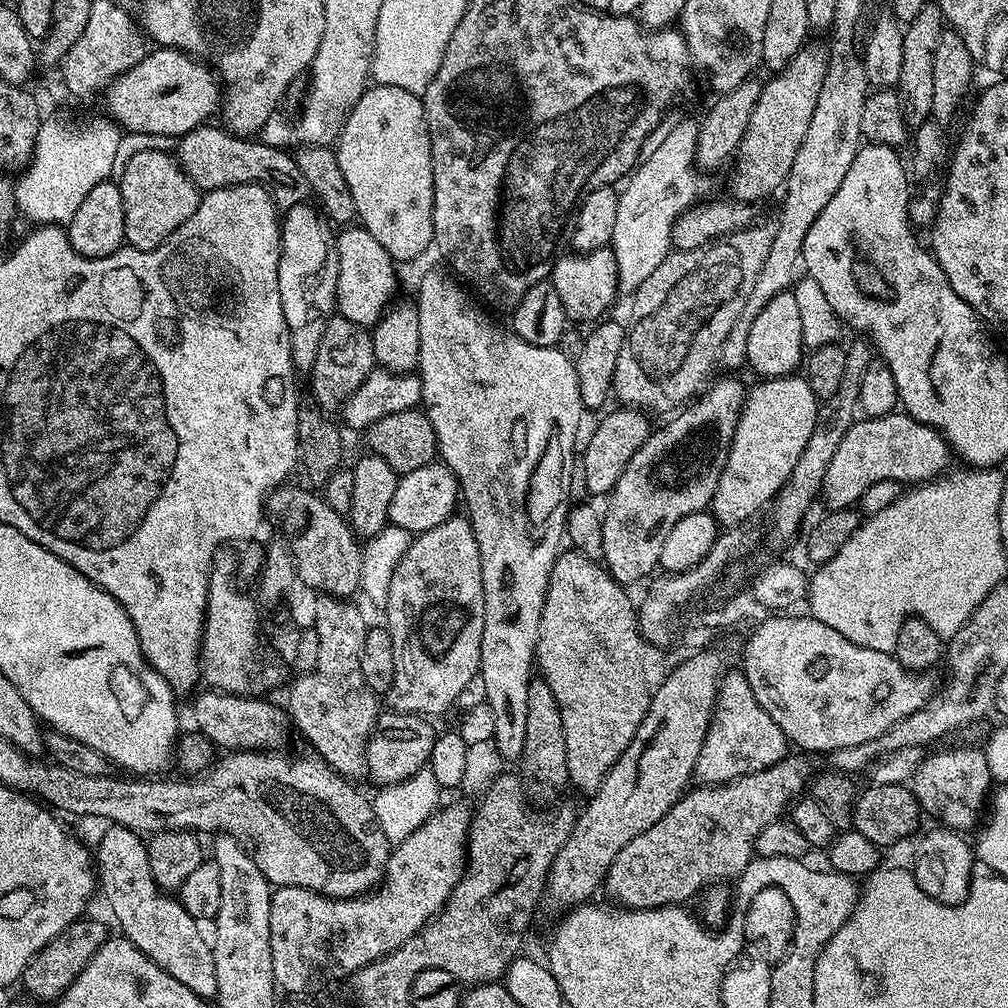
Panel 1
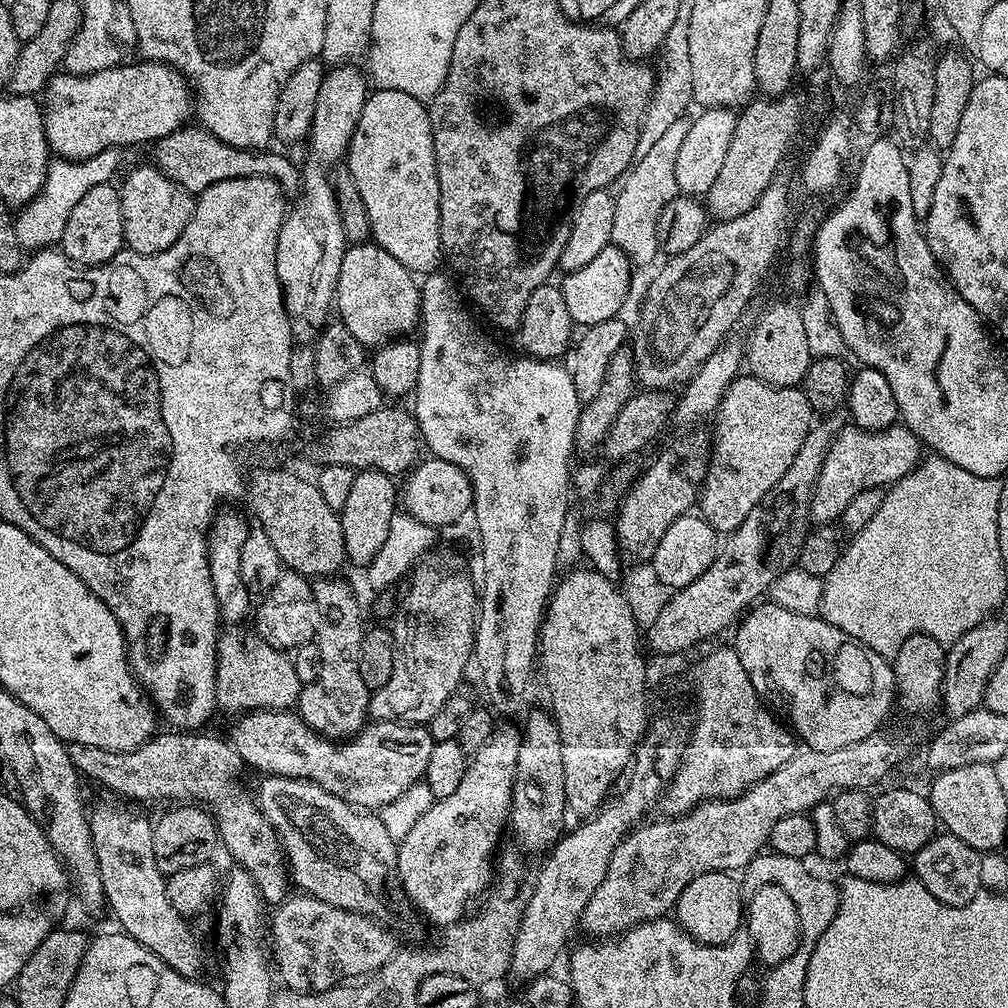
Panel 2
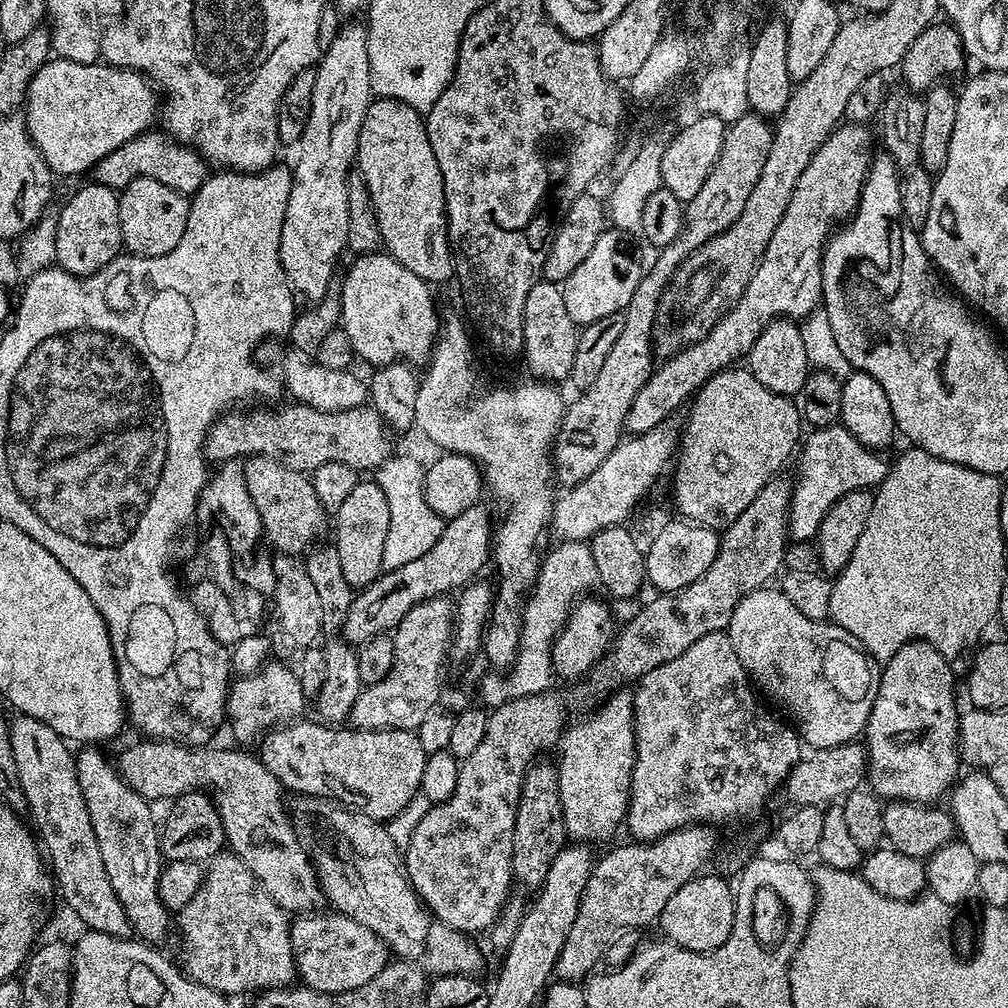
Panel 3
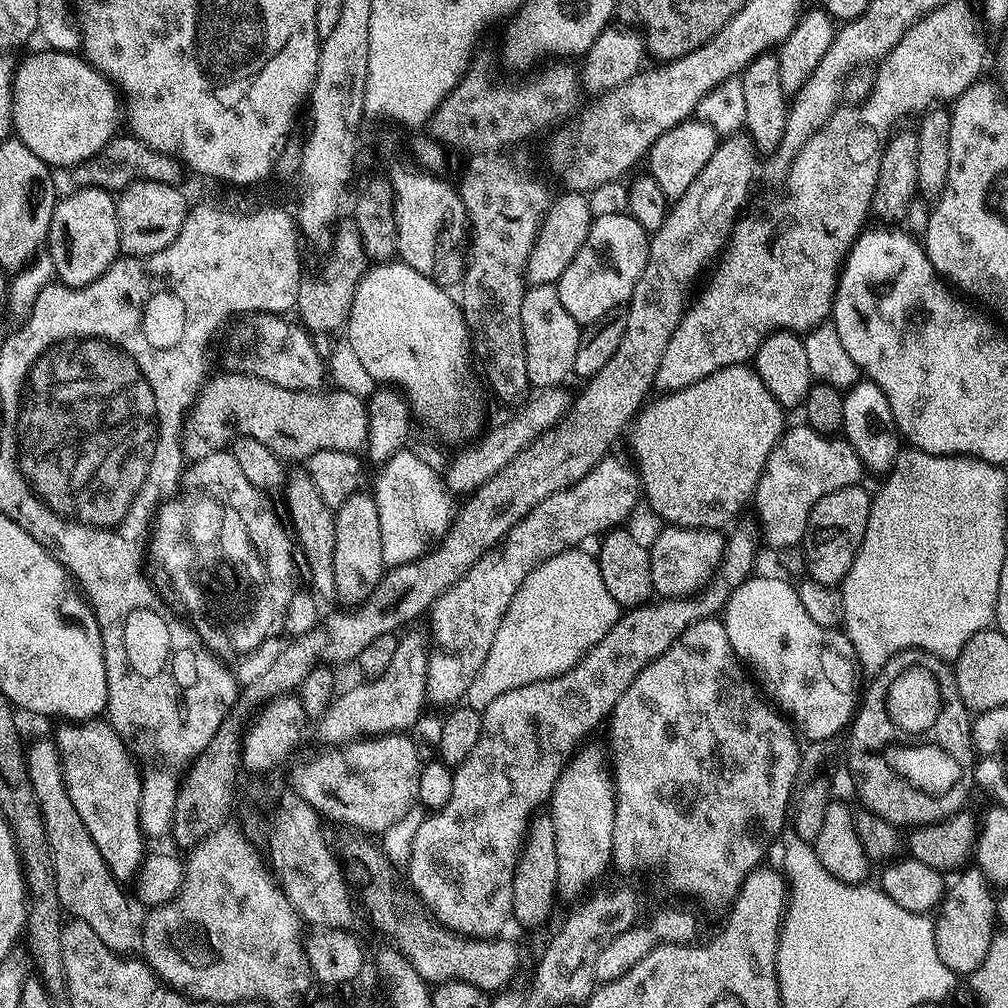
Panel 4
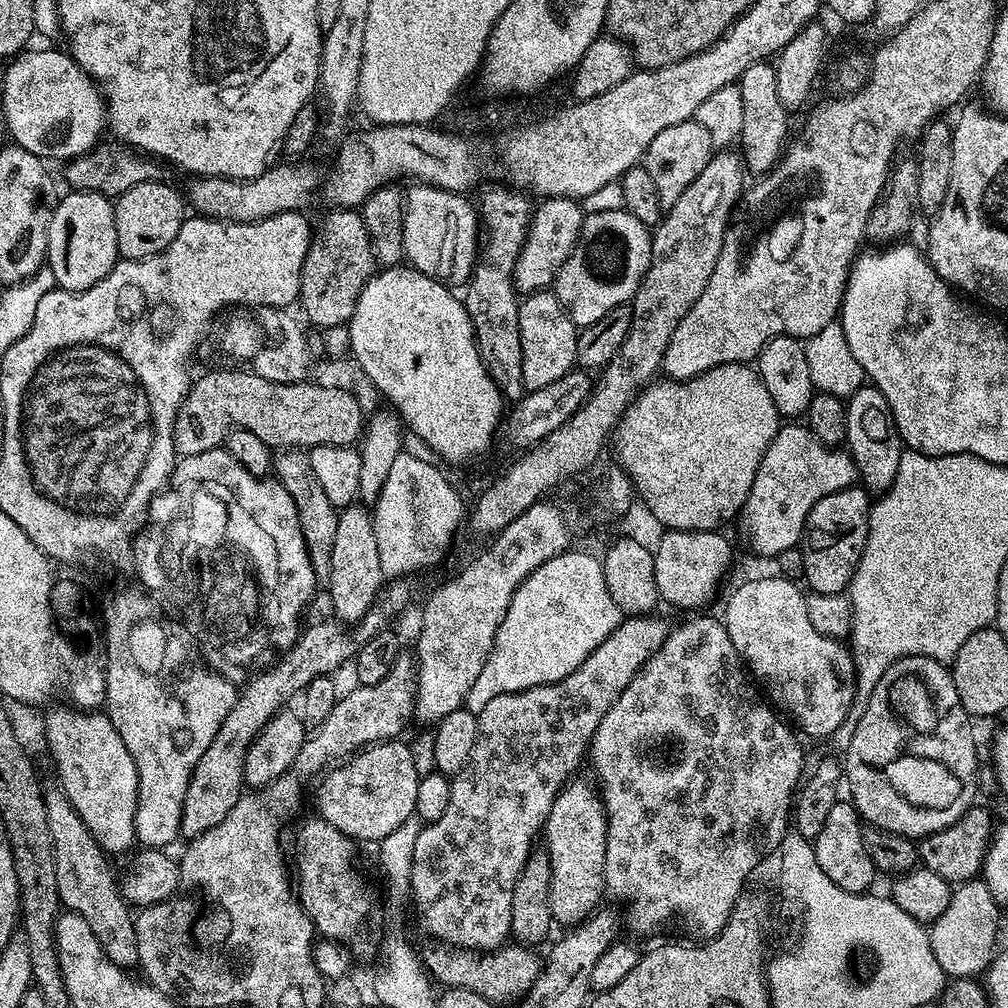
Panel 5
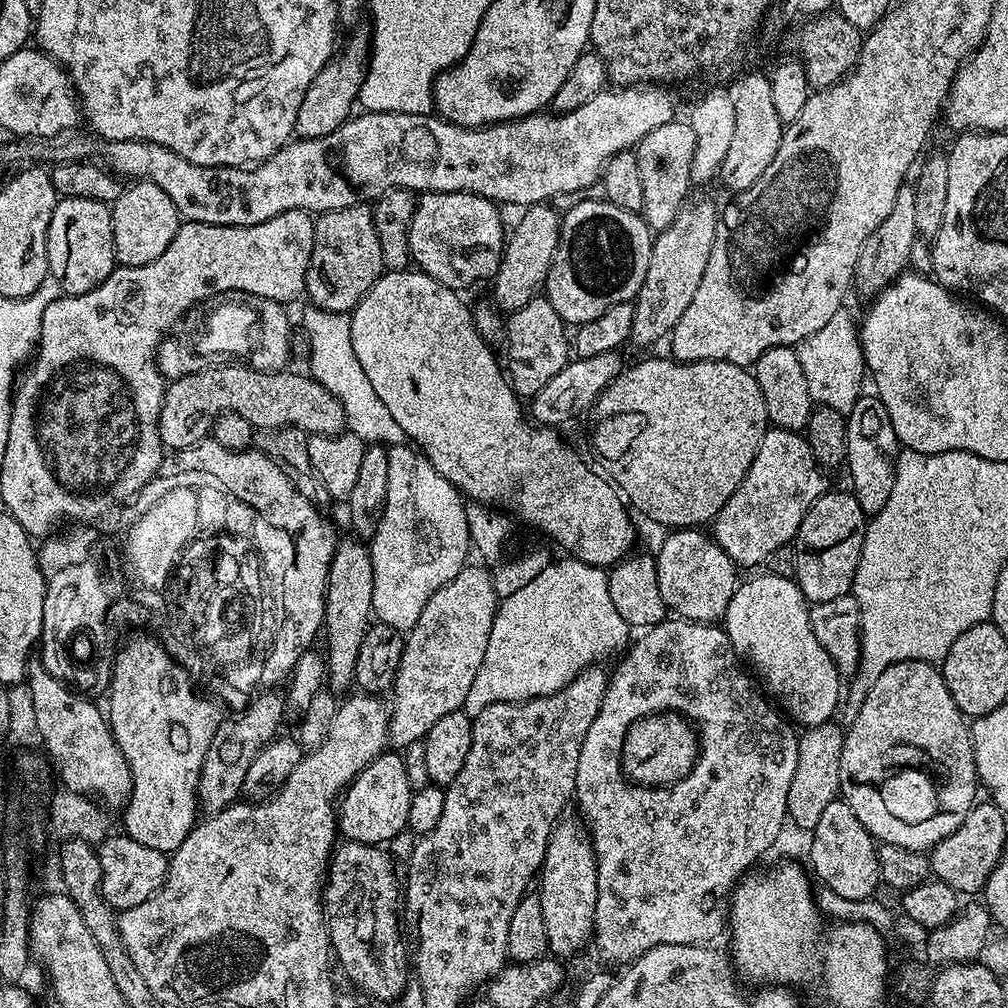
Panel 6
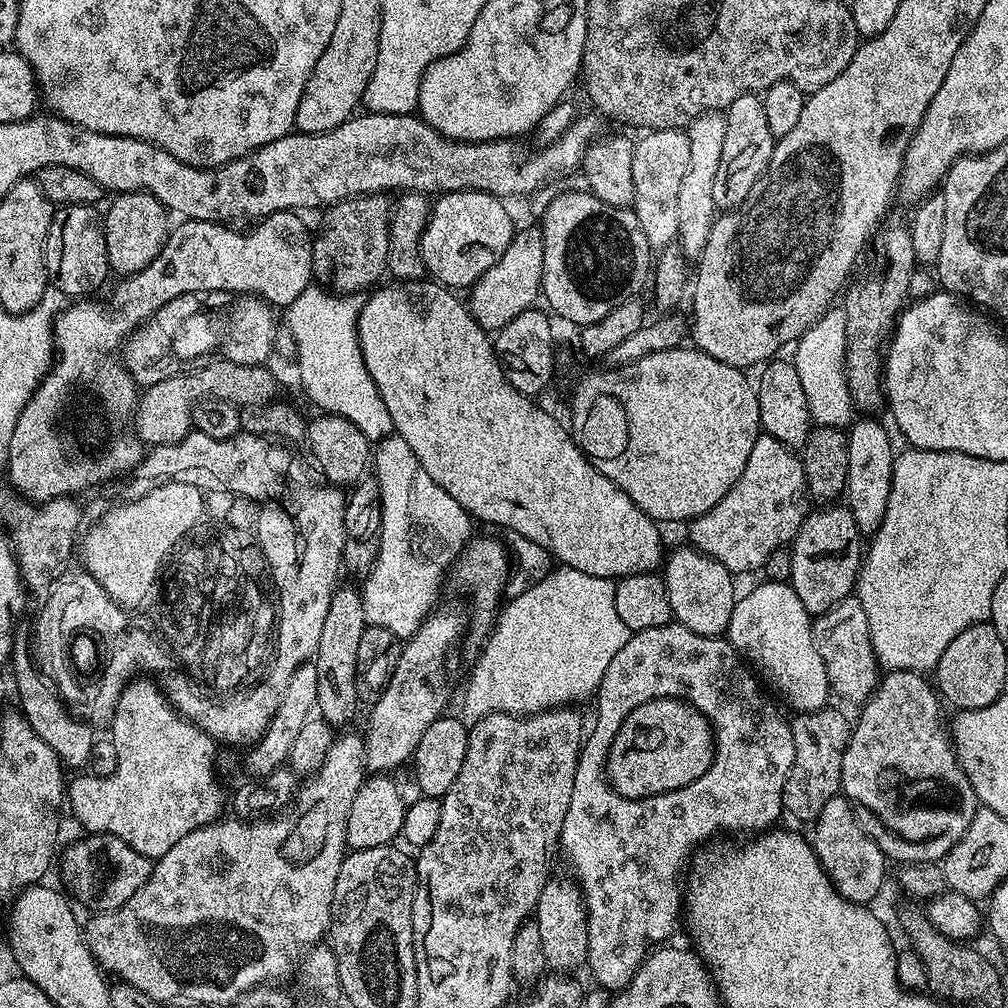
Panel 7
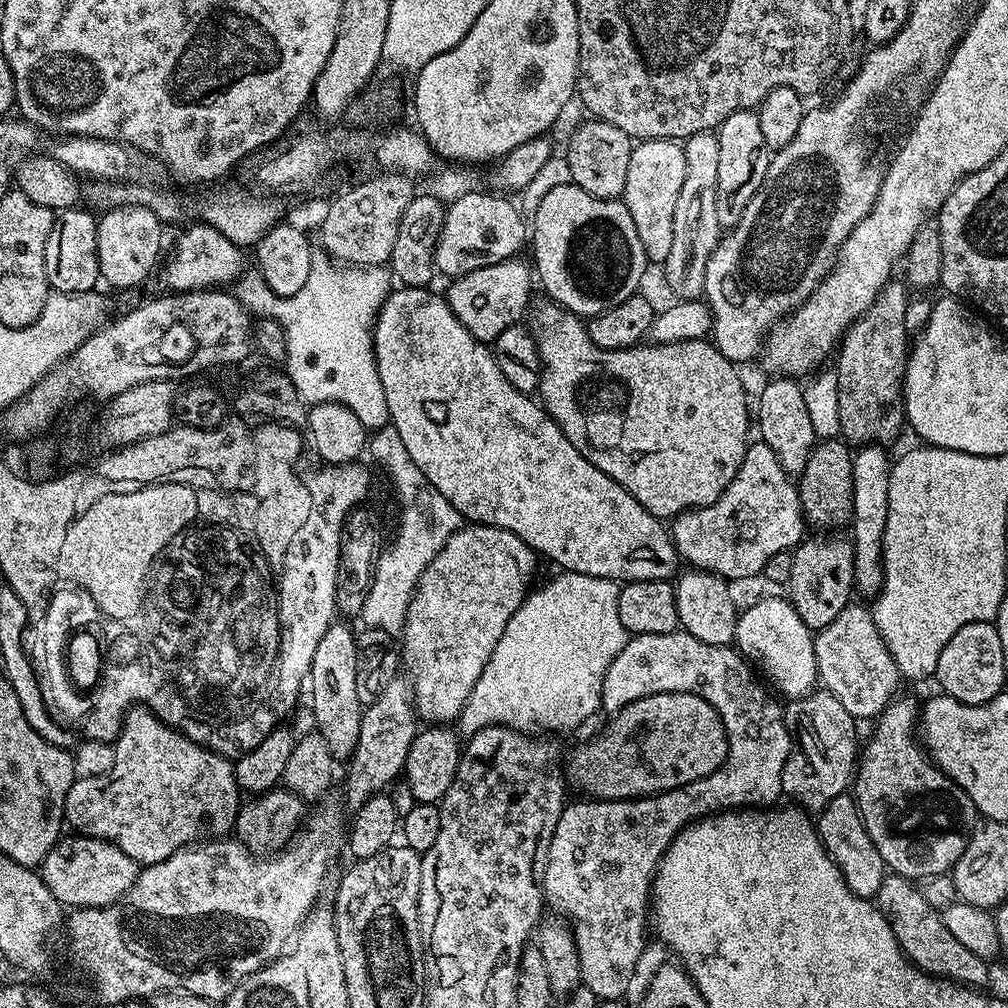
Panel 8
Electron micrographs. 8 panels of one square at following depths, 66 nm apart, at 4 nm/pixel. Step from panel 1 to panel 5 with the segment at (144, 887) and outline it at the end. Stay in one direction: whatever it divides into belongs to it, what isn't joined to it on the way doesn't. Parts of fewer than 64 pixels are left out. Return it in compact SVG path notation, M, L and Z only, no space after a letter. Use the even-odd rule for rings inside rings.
M49 707L44 716L44 740L56 763L59 791L74 806L98 846L109 857L131 853L136 839L138 770L136 759L126 750L122 734L114 730L110 718L100 710Z

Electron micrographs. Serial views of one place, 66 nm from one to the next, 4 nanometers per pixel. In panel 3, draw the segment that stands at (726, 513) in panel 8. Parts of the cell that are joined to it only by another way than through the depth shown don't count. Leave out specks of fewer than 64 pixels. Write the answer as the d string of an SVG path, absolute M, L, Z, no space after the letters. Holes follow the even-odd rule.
M839 422L829 428L812 428L809 433L803 437L798 452L800 465L796 468L792 486L788 527L793 541L811 541L822 526L822 518L826 518L830 506L834 506L842 494L863 488L875 489L886 478L890 467L889 461L884 461L877 449L862 446L862 442L858 442L858 438Z

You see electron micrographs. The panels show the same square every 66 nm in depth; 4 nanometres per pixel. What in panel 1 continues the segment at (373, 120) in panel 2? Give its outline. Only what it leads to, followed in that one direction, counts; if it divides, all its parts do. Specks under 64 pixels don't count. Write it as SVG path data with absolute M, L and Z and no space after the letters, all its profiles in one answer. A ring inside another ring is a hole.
M373 83L364 89L364 93L358 98L358 102L352 107L351 112L344 117L342 127L338 133L338 139L334 144L336 161L342 170L342 178L346 178L346 186L350 186L350 198L354 198L356 215L359 223L370 234L374 234L374 239L378 241L378 246L392 255L393 261L412 260L415 256L420 256L427 250L428 244L433 243L432 234L432 211L434 210L434 174L432 173L432 147L430 146L430 134L428 133L428 123L424 113L423 99L417 93L410 90L401 90L398 86L386 86L385 84Z

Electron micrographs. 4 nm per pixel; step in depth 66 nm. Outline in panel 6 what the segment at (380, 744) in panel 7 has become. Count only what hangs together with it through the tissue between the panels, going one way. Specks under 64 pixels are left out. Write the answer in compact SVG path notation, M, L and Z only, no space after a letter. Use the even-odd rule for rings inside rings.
M466 566L446 586L440 587L431 596L414 627L409 629L396 671L396 681L390 689L392 700L390 699L388 717L388 739L393 749L404 750L412 742L423 741L430 726L434 726L438 718L446 718L446 714L463 709L466 694L470 694L474 678L478 678L478 670L486 652L486 642L489 641L489 632L496 616L498 597L494 588L495 581L487 572L485 567Z

